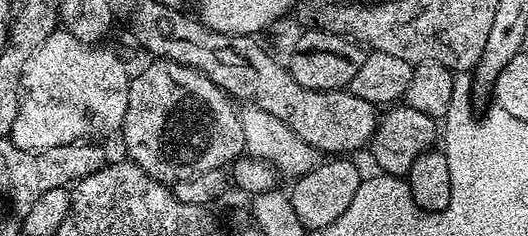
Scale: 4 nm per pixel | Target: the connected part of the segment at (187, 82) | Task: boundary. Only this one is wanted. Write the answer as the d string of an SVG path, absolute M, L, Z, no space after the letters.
M154 59L143 73L135 72L128 87L128 111L120 130L122 141L126 144L125 156L139 165L149 177L163 183L175 183L192 179L201 172L212 171L229 166L243 156L244 127L239 117L237 104L208 75L198 69L181 65L176 61Z

